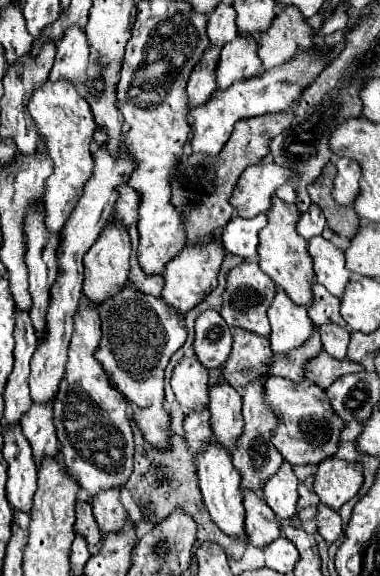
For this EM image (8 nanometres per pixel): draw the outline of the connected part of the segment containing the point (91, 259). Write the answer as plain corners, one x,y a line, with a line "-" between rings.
107,221
105,229
97,237
97,241
91,245
91,249
83,257
85,265
85,283
83,283
83,295
93,301
95,305
103,303
111,293
123,289
123,285
129,281
129,255
131,255
131,239
127,233
127,227
119,221

